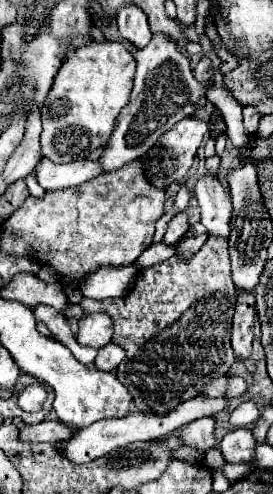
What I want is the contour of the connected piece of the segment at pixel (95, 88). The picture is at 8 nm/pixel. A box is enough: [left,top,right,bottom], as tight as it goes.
[40,41,136,163]

